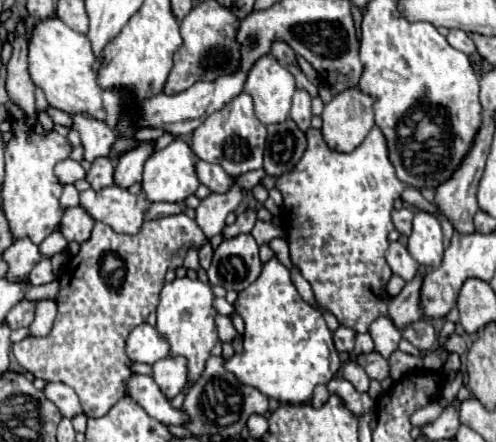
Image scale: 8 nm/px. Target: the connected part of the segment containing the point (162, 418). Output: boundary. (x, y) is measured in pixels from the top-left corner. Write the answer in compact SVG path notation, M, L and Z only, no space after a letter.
M132 375L132 379L128 379L126 395L140 403L150 417L158 419L164 425L184 425L188 421L188 415L182 409L174 409L148 375Z

